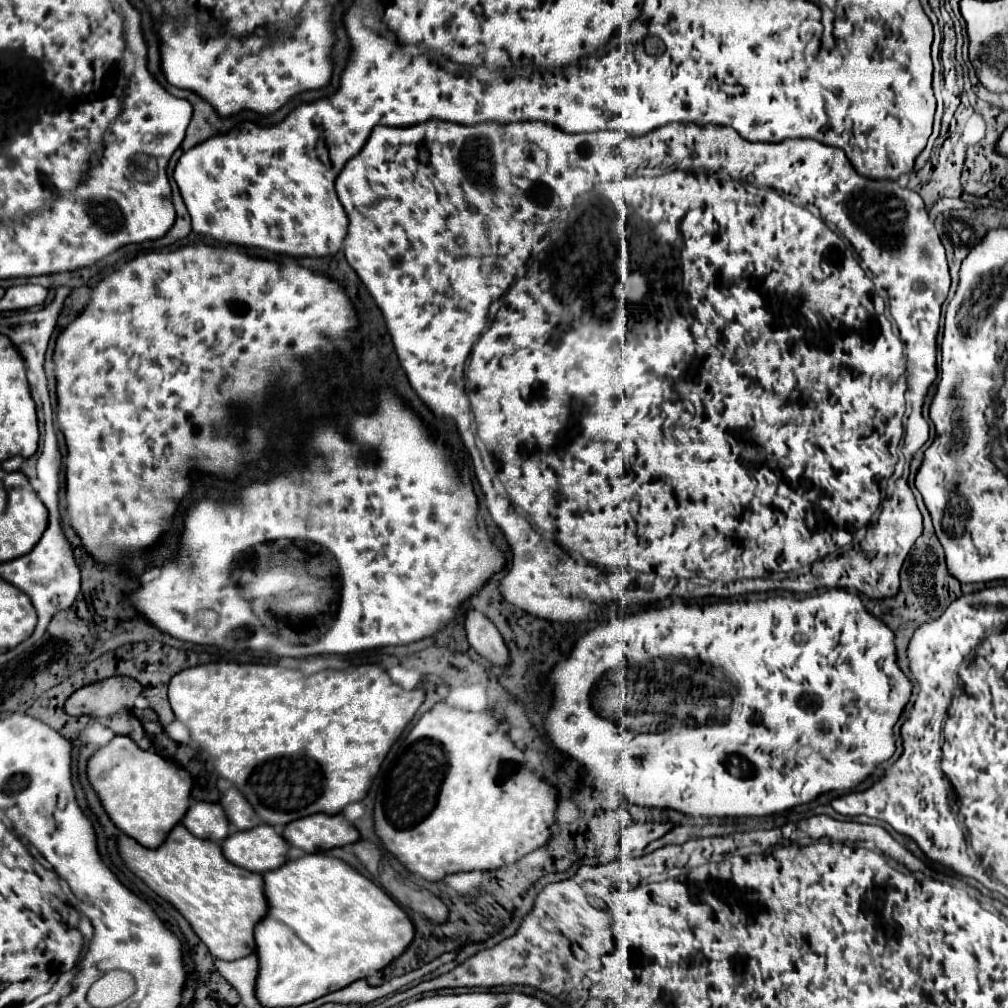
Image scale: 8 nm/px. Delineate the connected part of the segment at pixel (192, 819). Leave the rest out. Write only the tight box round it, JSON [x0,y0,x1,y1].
[180,801,228,841]

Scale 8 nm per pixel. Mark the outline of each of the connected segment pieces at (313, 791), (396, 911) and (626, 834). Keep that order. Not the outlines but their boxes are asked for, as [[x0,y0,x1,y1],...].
[[168,663,424,827],[254,852,414,1007],[620,823,670,853]]

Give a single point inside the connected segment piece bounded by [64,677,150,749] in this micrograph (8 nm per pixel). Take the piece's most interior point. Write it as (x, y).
(110, 701)

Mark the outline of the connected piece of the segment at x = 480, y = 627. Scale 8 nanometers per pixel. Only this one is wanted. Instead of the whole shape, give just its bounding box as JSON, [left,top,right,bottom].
[466,611,508,667]

